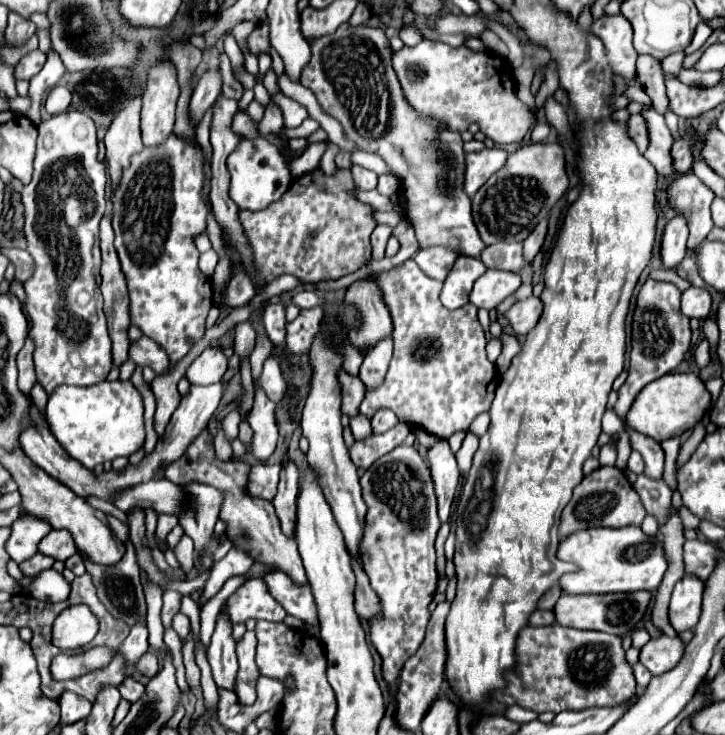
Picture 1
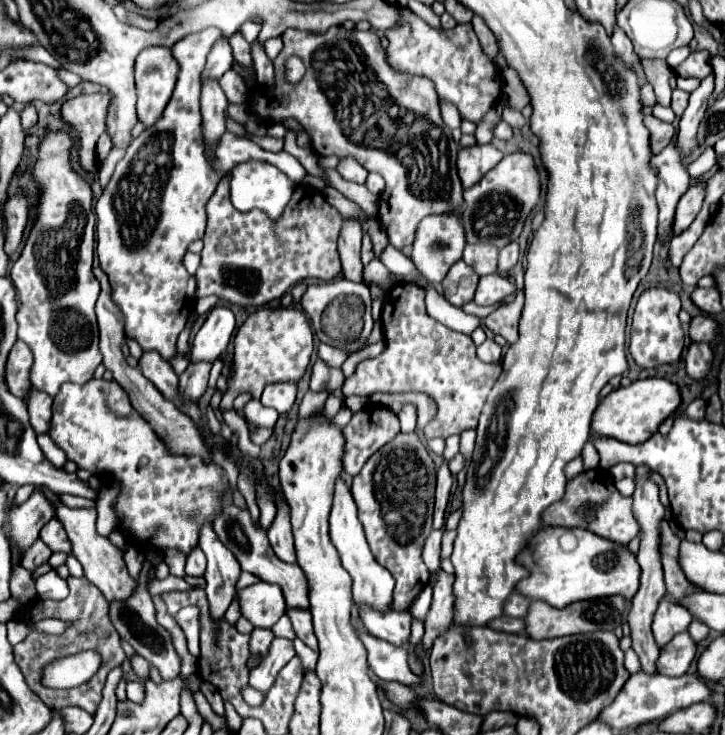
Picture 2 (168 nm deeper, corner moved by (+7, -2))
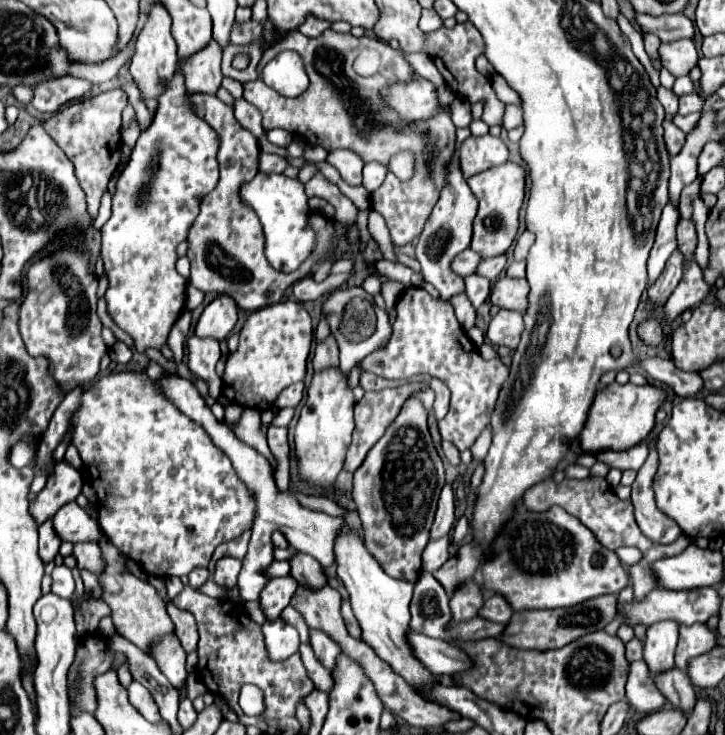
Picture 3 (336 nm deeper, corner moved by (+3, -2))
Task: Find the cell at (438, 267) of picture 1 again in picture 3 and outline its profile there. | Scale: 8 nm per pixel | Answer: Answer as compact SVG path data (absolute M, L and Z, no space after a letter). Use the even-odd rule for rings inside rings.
M453 162L449 166L449 186L443 188L439 202L435 204L433 212L429 214L429 220L425 222L425 228L417 242L417 260L421 264L423 278L437 288L443 300L449 300L453 294L463 292L463 278L457 276L451 268L451 262L457 254L461 254L471 244L471 226L473 218L477 214L477 200L473 192L469 190L459 164Z

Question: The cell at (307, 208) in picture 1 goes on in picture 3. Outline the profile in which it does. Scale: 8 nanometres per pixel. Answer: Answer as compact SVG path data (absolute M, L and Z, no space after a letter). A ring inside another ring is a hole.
M193 94L193 108L195 112L209 122L209 126L221 136L221 148L219 148L219 168L221 178L219 184L205 200L201 202L201 212L189 232L189 260L191 260L191 286L199 288L201 292L213 292L213 294L227 294L231 296L239 308L247 312L255 312L259 308L277 304L285 290L303 280L311 268L319 262L323 262L335 248L337 230L333 220L329 220L323 212L311 212L309 224L315 230L315 248L311 256L291 274L279 272L271 268L271 264L265 258L265 232L261 222L257 220L257 214L251 208L245 208L239 198L239 186L249 180L247 176L257 174L257 160L259 160L259 144L257 138L245 130L233 116L233 108L223 104L217 96L201 96Z

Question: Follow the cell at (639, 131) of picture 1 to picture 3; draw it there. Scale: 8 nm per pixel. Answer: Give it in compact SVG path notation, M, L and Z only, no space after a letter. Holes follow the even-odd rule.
M665 120L663 128L665 128L663 138L665 138L665 146L667 146L669 154L677 154L685 142L685 132L681 132L671 120Z

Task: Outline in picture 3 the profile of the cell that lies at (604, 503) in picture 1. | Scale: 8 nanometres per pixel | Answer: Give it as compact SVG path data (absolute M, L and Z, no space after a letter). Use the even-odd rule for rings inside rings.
M589 476L585 480L565 478L559 484L549 478L549 480L545 480L545 482L535 484L533 488L529 488L529 492L525 492L525 498L523 500L525 500L525 506L531 512L547 512L551 506L561 506L571 516L575 516L577 520L581 520L597 536L597 540L605 548L617 550L621 546L637 546L643 552L643 560L649 562L649 564L655 562L655 560L669 558L669 556L673 556L677 552L683 552L691 544L691 538L689 536L683 536L683 534L673 544L668 545L655 544L649 538L645 538L641 534L641 530L637 528L631 500L621 500L613 492L613 488L607 484L605 478L595 478L595 476Z

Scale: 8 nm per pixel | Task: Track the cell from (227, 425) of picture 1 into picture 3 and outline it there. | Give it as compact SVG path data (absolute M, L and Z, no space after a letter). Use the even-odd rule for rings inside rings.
M279 302L273 306L265 306L261 310L255 310L249 314L245 320L241 334L239 334L239 348L235 354L231 354L225 362L225 376L223 376L223 396L229 398L231 404L247 406L247 408L257 408L265 410L271 408L273 400L277 398L277 392L283 388L301 382L307 372L307 356L311 352L311 342L313 342L313 324L311 316L299 302Z

